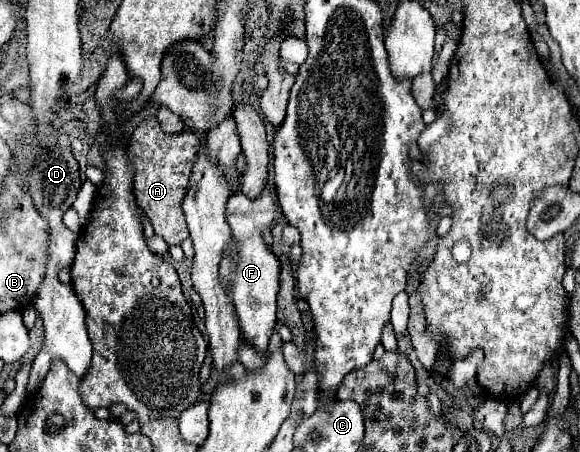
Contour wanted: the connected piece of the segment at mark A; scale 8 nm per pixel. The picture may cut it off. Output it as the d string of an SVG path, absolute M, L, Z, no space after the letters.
M157 118L143 120L131 140L129 140L129 160L133 166L133 194L137 206L149 216L153 230L161 236L167 246L177 246L185 238L189 238L183 198L189 188L189 180L193 174L193 166L197 162L197 154L201 150L201 138L195 132L181 132L175 136L165 136Z

